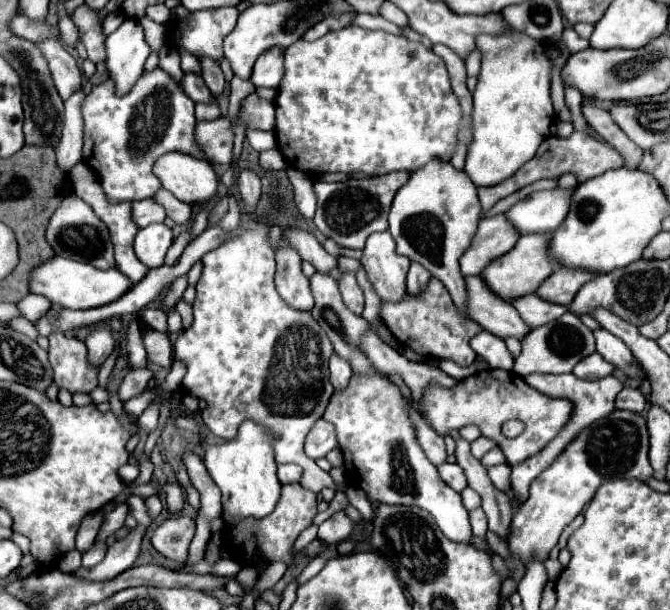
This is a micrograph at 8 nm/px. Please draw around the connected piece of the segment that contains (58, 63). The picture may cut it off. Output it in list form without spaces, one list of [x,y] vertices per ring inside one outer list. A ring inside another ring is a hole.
[[[47,37],[35,43],[43,57],[47,59],[49,71],[53,75],[55,87],[63,99],[67,99],[73,91],[77,91],[83,85],[81,69],[77,67],[77,61],[65,51],[61,41],[57,37]]]

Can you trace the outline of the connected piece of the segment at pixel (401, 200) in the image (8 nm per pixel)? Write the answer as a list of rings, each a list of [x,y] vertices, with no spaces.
[[[429,161],[425,169],[411,173],[409,181],[397,191],[389,213],[389,231],[397,243],[397,253],[421,263],[437,277],[447,287],[457,311],[465,319],[471,317],[467,313],[467,289],[465,279],[459,273],[459,257],[475,235],[479,213],[481,205],[473,181],[465,171],[457,171],[451,163],[441,161]]]

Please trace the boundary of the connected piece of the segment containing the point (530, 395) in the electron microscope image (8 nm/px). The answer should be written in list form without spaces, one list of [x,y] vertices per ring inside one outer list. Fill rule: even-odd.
[[[493,369],[463,379],[461,385],[457,385],[457,389],[429,385],[429,393],[425,393],[425,397],[421,399],[421,407],[433,429],[443,437],[451,429],[461,429],[465,425],[479,427],[483,437],[493,437],[497,441],[509,465],[525,461],[533,453],[541,451],[549,443],[549,439],[553,439],[561,431],[563,423],[569,419],[571,413],[571,403],[567,399],[547,397],[537,389],[529,387],[513,371],[493,371]],[[511,419],[525,423],[525,431],[515,439],[507,439],[501,433],[501,425]]]

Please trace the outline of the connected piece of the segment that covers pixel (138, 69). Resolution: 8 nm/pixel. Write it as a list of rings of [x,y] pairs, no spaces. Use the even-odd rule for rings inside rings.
[[[123,21],[121,27],[105,39],[105,67],[115,83],[115,93],[125,95],[143,73],[143,63],[151,49],[143,39],[139,21]]]

